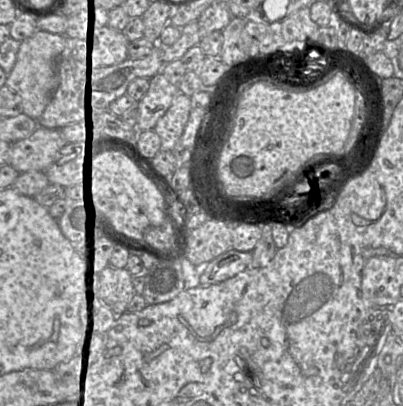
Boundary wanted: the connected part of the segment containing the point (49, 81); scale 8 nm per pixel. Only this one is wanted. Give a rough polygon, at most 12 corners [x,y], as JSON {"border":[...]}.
{"border":[[66,36],[21,41],[6,86],[38,120],[58,86]]}

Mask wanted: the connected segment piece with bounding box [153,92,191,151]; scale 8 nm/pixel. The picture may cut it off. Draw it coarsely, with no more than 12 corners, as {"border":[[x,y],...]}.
{"border":[[179,92],[153,129],[162,150],[177,147],[191,98]]}

